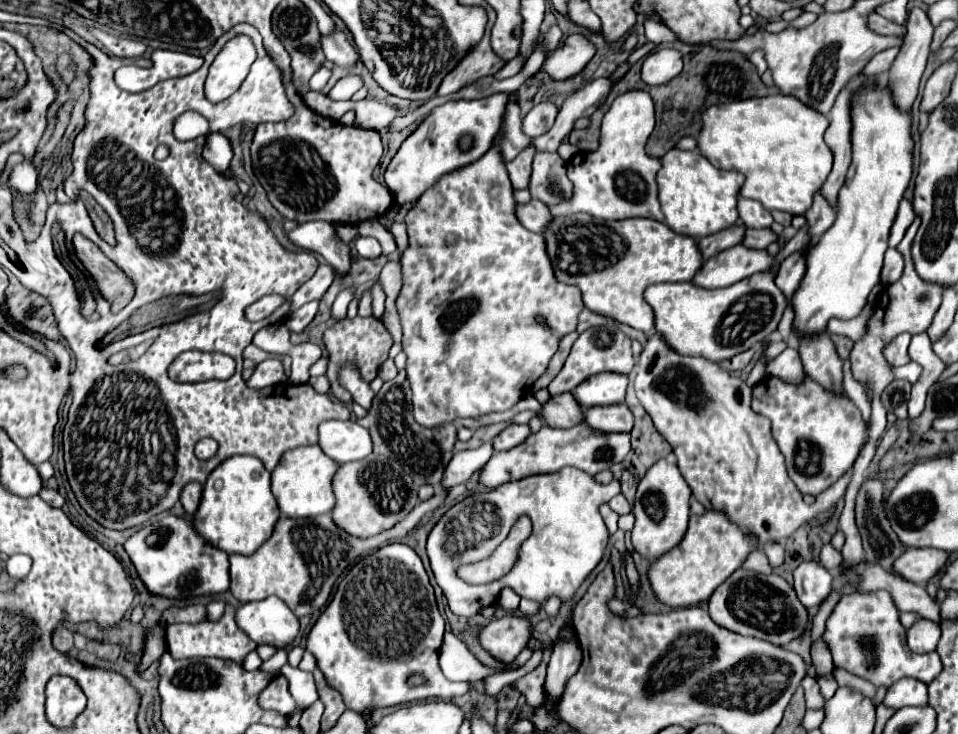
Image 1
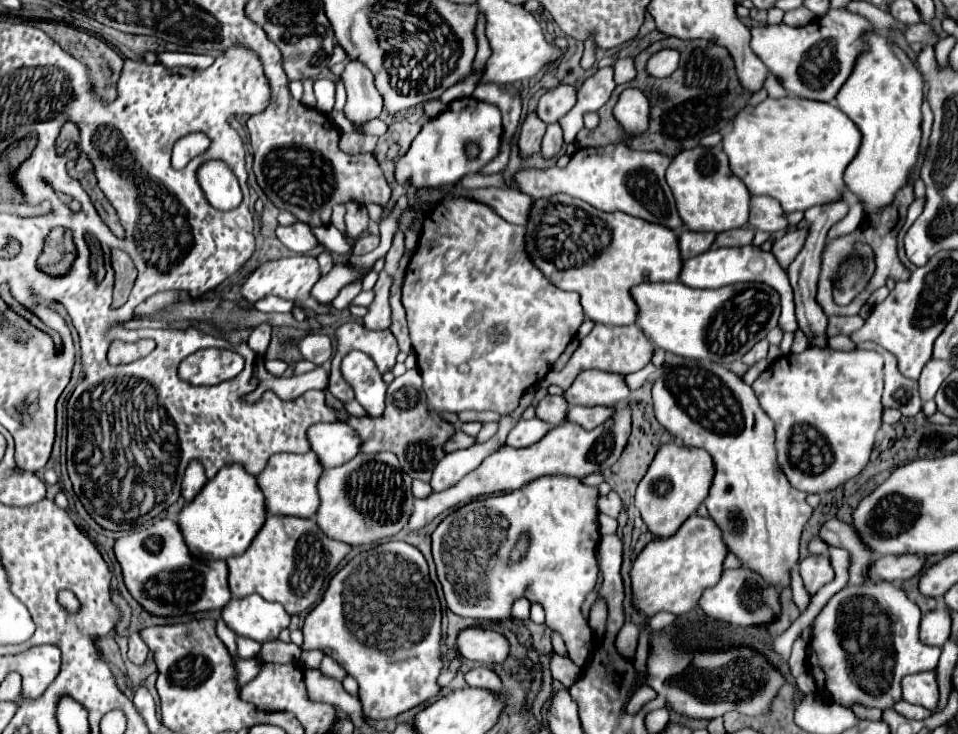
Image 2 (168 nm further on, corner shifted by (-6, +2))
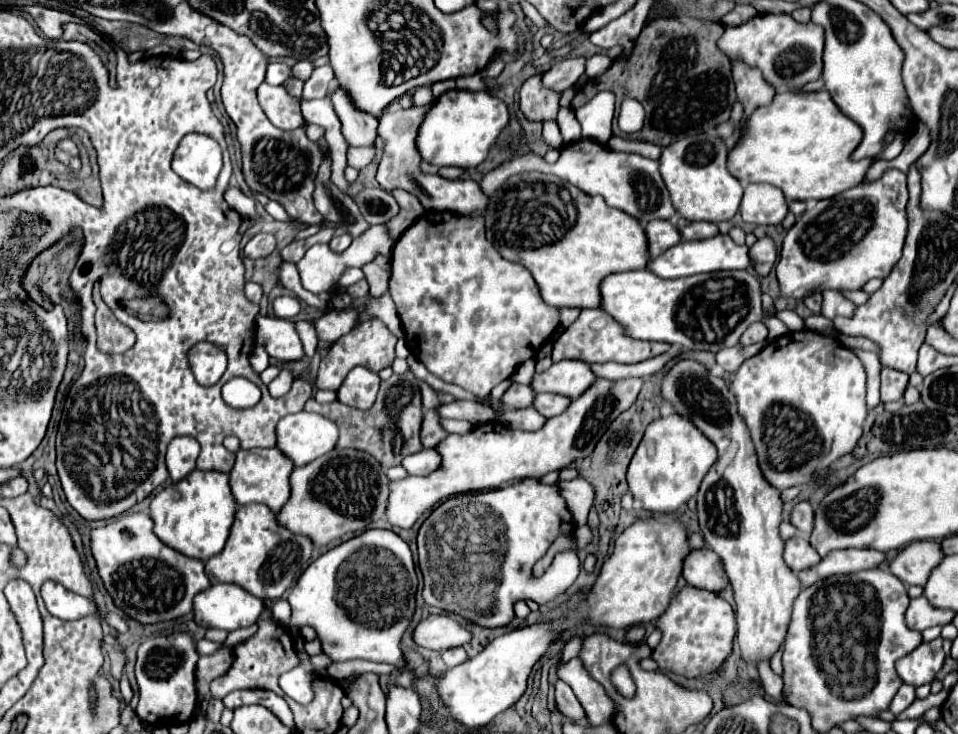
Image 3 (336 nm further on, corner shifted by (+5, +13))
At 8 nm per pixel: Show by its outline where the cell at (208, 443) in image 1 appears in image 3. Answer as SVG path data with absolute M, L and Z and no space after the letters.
M194 470L178 484L170 484L154 496L150 504L150 516L154 518L156 536L166 546L206 562L210 556L224 550L236 508L238 504L234 502L228 474L218 470Z

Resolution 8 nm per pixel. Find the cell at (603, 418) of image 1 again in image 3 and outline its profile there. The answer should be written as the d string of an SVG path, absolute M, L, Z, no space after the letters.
M536 394L534 400L534 408L544 416L544 418L552 418L558 416L566 410L566 406L570 406L570 398L562 398L558 394Z

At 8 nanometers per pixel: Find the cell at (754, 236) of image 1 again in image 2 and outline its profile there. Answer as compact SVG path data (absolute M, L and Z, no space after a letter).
M731 229L725 233L717 233L715 237L715 247L741 247L741 245L751 245L753 239L751 229Z

